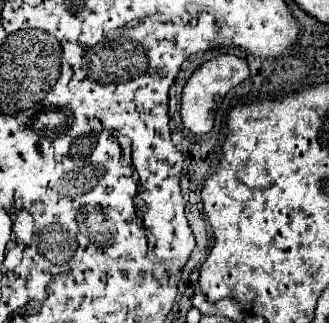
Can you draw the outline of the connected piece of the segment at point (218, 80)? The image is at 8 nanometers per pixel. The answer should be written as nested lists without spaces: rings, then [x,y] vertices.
[[[222,54],[216,56],[208,62],[204,62],[186,82],[182,90],[182,124],[194,132],[194,134],[208,134],[214,128],[214,110],[222,102],[222,98],[240,82],[244,82],[250,76],[248,64],[232,54]]]

